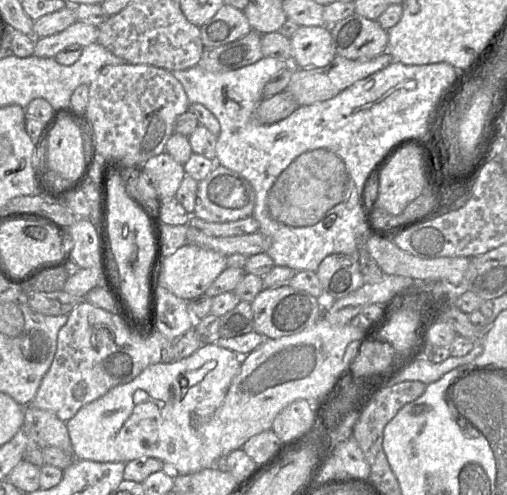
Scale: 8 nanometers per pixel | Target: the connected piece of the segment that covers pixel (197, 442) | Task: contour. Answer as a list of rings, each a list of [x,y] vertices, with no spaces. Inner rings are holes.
[[[215,343],[205,344],[186,358],[150,365],[132,381],[113,387],[102,397],[83,406],[66,422],[75,459],[126,464],[143,457],[154,457],[179,475],[216,466],[219,462],[206,455],[204,425],[222,405],[233,378],[240,370],[243,356],[246,355],[237,355]]]

